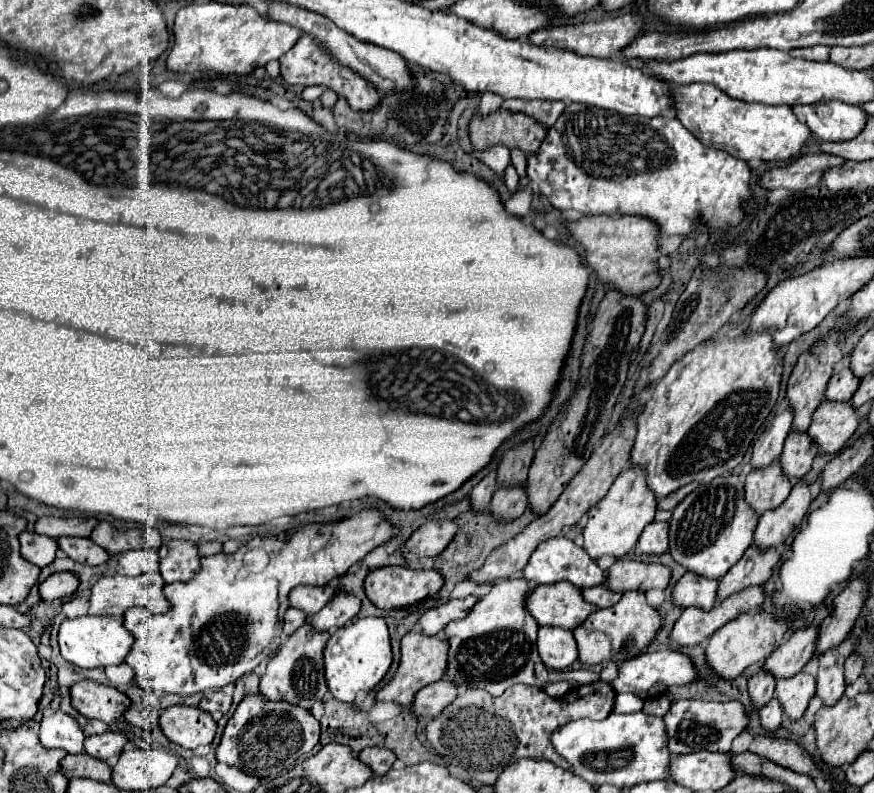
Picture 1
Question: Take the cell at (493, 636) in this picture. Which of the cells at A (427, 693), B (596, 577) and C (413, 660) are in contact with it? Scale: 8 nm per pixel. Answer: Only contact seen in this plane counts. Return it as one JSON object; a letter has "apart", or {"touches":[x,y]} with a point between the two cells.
{"A":{"touches":[452,682]},"B":{"touches":[525,580]},"C":{"touches":[447,653]}}

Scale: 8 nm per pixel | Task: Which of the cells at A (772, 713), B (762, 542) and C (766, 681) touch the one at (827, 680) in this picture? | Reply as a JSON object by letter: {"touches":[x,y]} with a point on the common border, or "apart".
{"A":"apart","B":"apart","C":"apart"}

